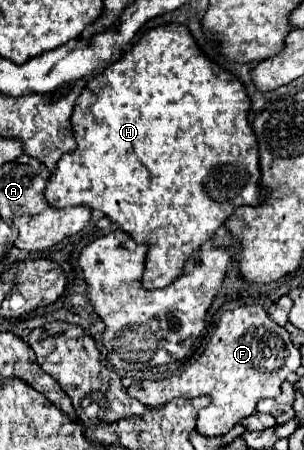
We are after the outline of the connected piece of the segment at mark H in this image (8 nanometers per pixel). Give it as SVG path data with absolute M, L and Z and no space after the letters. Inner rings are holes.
M172 23L172 25L150 29L116 63L110 63L102 73L94 75L86 83L84 91L78 95L78 101L74 105L74 113L70 117L74 139L76 139L78 147L76 147L76 151L72 151L70 155L64 155L58 161L58 167L50 175L48 185L44 189L46 203L52 205L54 209L64 209L64 207L72 207L72 205L74 207L76 205L86 205L90 209L102 211L112 223L116 223L120 227L120 231L124 229L124 233L128 233L136 243L148 245L148 255L146 255L146 265L144 265L144 275L142 275L142 287L146 287L146 289L166 287L168 283L172 283L180 275L186 259L194 251L198 251L214 235L214 231L218 227L224 225L224 221L234 213L236 207L258 205L262 201L264 193L260 189L258 143L256 143L254 131L248 123L248 111L250 111L250 99L244 91L244 85L232 73L224 71L214 61L210 61L196 47L188 27Z

